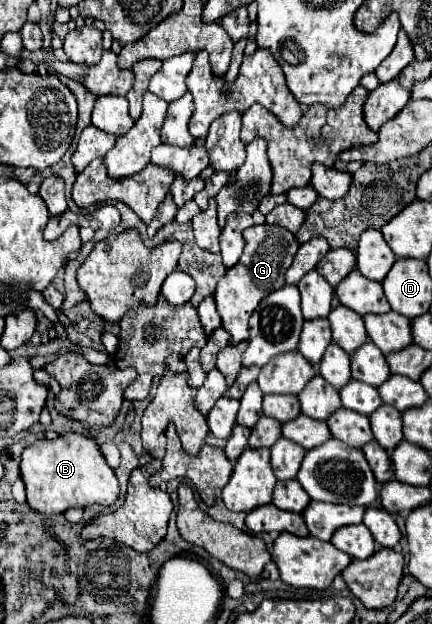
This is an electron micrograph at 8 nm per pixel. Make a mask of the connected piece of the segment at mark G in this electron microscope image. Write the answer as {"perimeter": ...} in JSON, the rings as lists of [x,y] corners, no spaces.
{"perimeter":[[[254,225],[244,231],[246,247],[240,257],[240,261],[226,271],[226,275],[220,279],[214,299],[218,305],[218,313],[222,317],[222,327],[230,333],[230,343],[236,345],[244,339],[248,339],[248,319],[254,311],[254,307],[272,291],[282,289],[286,285],[284,273],[292,265],[292,259],[300,247],[296,237],[286,231],[280,225]]]}

